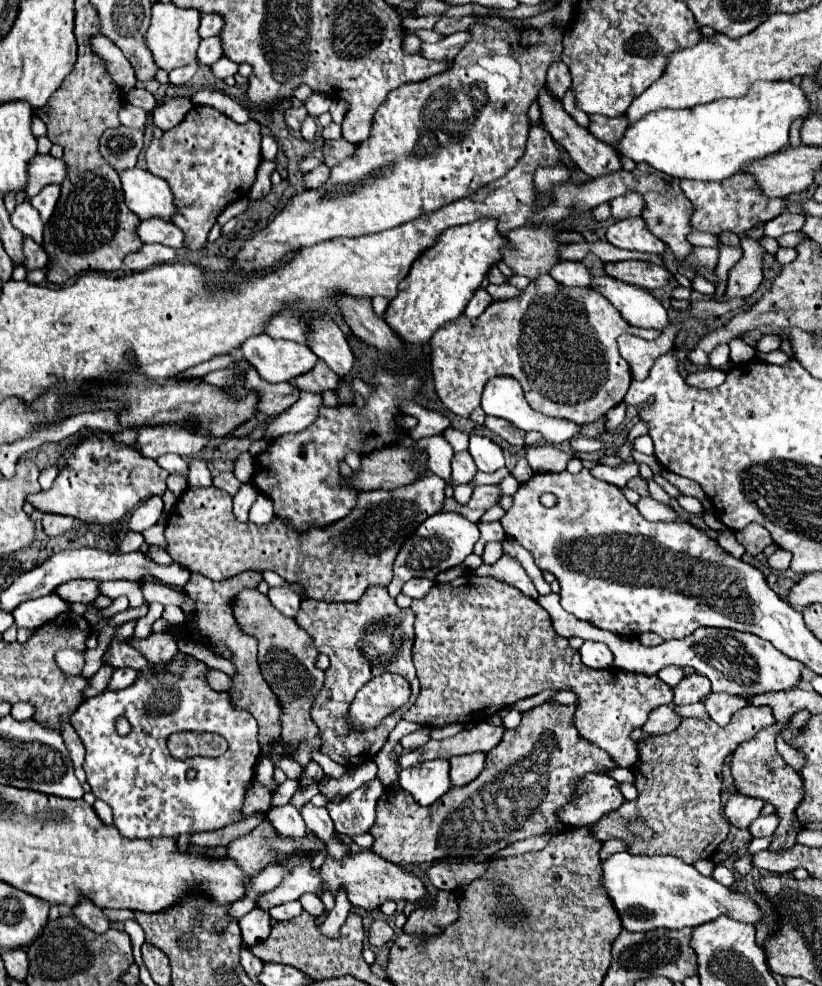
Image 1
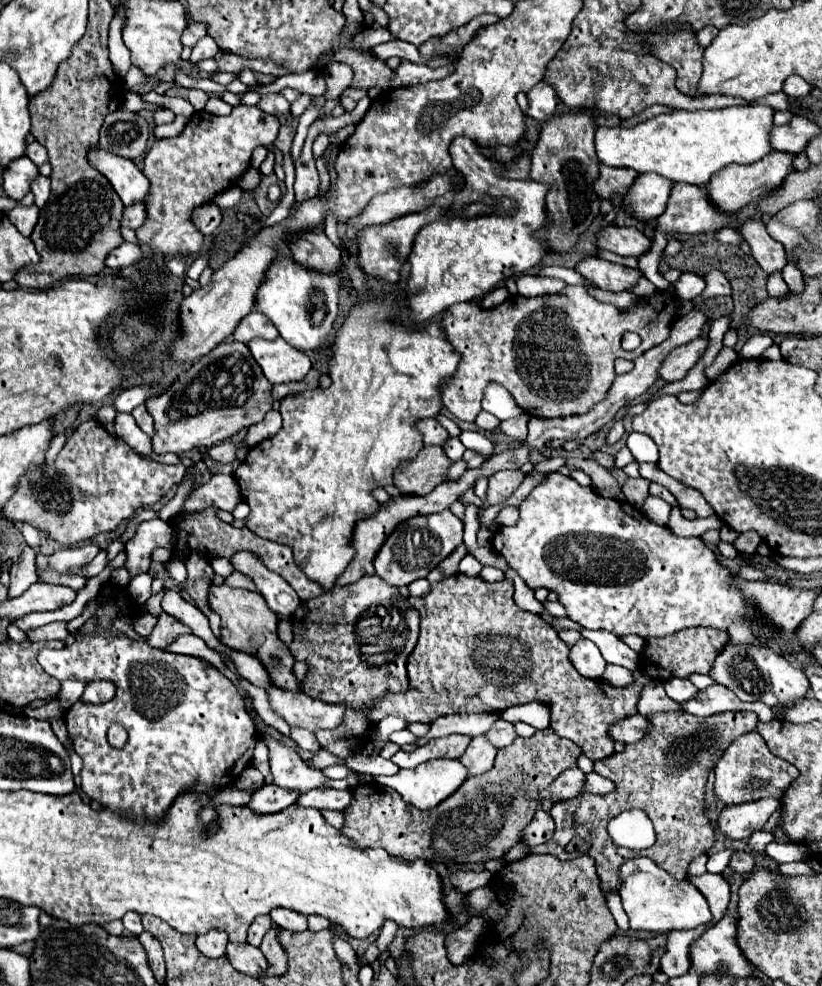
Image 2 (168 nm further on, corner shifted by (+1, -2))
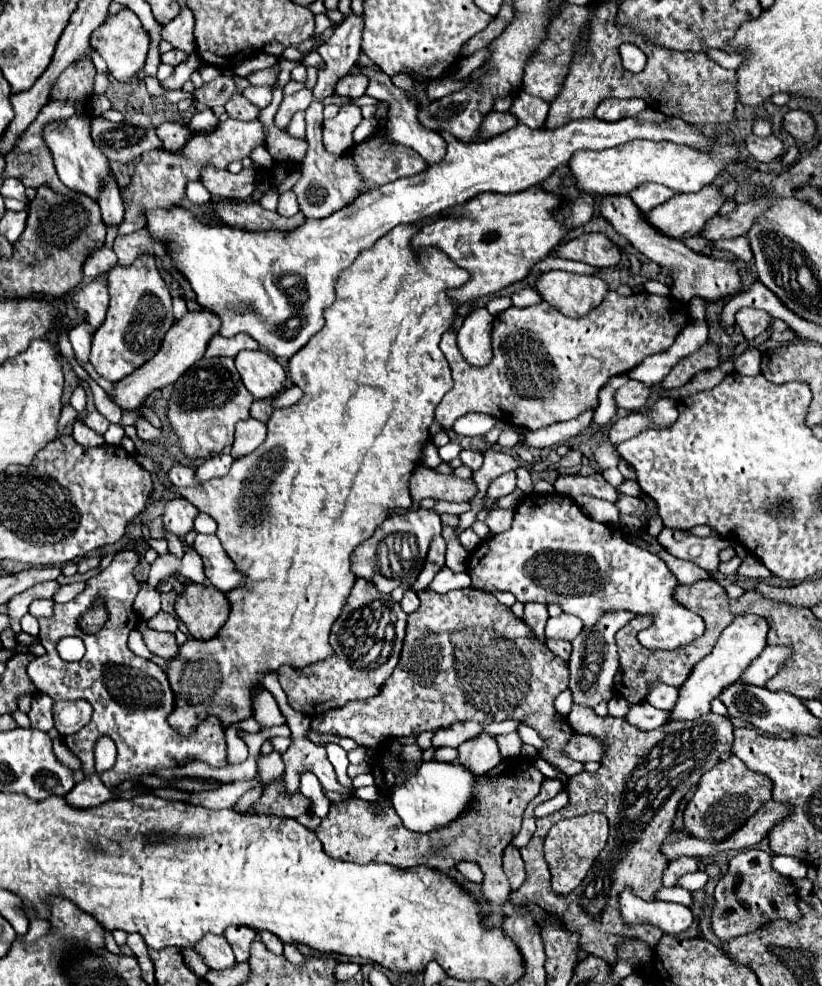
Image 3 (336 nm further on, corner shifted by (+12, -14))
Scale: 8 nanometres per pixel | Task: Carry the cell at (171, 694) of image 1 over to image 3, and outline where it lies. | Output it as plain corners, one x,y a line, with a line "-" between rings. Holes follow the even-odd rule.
118,551
108,567
86,581
86,589
82,593
64,605
56,605
52,617
38,619
38,639
44,645
46,653
28,663
28,675
38,693
46,694
54,701
86,699
94,707
90,723
64,741
68,749
82,761
84,773
94,773
94,745
102,735
110,737
116,743
116,763
110,771
104,771
100,775
102,783
110,789
114,789
114,785
120,785
124,779
136,781
142,775
150,775
154,769
178,767
178,763
186,763
190,759
206,761
214,767
226,765
226,741
222,723
216,717
208,717
200,727
196,727
192,735
176,735
176,731
172,731
166,721
168,713
174,707
174,695
168,685
168,677
156,663
136,657
126,645
128,633
140,623
140,617
132,607
140,589
138,581
132,575
138,559
140,557
134,551
-
96,595
102,595
106,599
110,617
100,633
86,635
78,629
78,617
82,617
92,607
-
66,635
76,635
86,645
86,655
76,663
62,661
54,649
54,643

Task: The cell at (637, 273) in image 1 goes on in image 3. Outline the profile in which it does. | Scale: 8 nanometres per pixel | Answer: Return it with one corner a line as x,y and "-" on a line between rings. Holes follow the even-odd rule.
548,271
548,273
542,273
536,279
534,289
542,297
542,301
552,305
554,309
564,313
566,317
582,317
592,307
598,307
602,303
604,295
608,291
608,285
596,275
576,275
576,273
566,273
566,271

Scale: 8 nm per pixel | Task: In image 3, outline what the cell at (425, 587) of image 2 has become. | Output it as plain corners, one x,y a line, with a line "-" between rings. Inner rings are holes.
406,591
404,597
402,597
402,601
400,601
400,605
402,605
402,609
404,609
406,613
414,613
414,611
418,609
420,601
418,601
418,597
416,597
414,591

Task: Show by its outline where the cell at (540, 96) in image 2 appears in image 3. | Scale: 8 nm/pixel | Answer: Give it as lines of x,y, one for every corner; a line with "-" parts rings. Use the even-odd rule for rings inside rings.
492,111
484,117
482,125
480,125
480,139
482,141
488,141
504,131
508,131
510,127
516,127
518,125
518,119
510,113
498,113
498,111

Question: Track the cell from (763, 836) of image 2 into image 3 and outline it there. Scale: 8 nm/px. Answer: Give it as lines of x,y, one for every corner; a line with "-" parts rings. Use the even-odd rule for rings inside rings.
760,849
740,851
730,859
728,871
716,883
714,899
716,903
712,905
712,931
722,943
758,931
776,919
796,923
802,917
798,909
800,897
792,879
776,873
772,869
772,855

